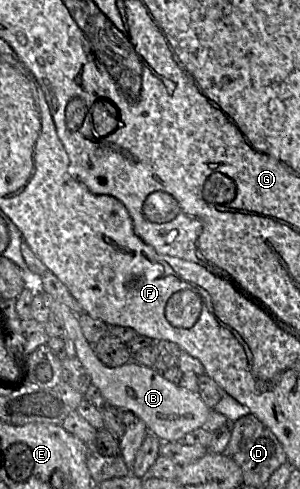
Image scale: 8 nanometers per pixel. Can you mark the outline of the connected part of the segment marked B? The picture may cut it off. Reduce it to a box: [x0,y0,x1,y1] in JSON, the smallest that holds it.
[43,293,210,442]

